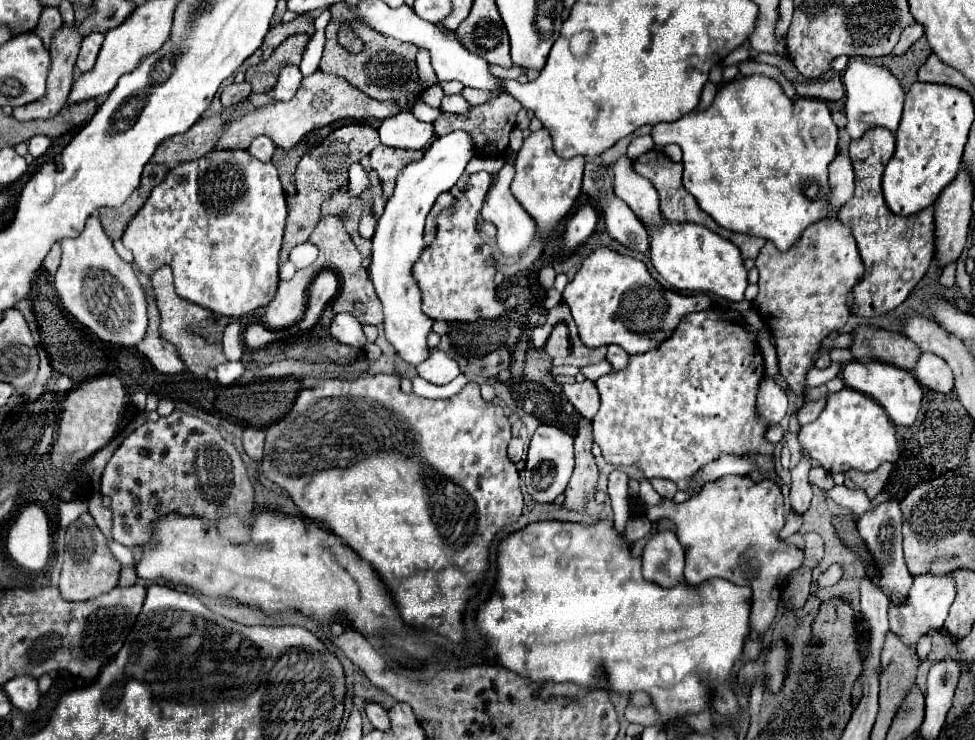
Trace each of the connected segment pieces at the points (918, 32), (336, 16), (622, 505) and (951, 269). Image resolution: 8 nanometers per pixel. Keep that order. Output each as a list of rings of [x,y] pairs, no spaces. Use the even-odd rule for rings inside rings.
[[[919,23],[909,25],[909,27],[901,33],[901,39],[899,39],[899,43],[895,45],[895,49],[893,49],[891,55],[903,55],[903,53],[905,53],[921,35],[923,35],[923,27],[921,27]]]
[[[337,3],[331,7],[331,11],[333,11],[333,17],[327,25],[327,41],[325,41],[325,49],[323,49],[323,57],[321,57],[321,67],[319,67],[323,73],[339,75],[339,77],[347,79],[351,85],[355,85],[357,89],[361,89],[365,95],[379,99],[379,101],[399,101],[401,97],[405,99],[405,97],[419,97],[421,95],[423,85],[421,85],[417,71],[415,71],[417,47],[413,43],[397,41],[393,37],[377,33],[367,23],[361,23],[361,21],[357,23],[347,3]],[[339,21],[351,21],[355,33],[367,43],[363,53],[351,55],[337,43],[335,31],[339,29]]]
[[[615,469],[609,475],[609,497],[611,497],[611,505],[613,505],[613,513],[615,513],[615,523],[619,529],[623,529],[625,521],[629,519],[627,481],[629,481],[629,477],[619,469]]]
[[[951,261],[951,263],[947,263],[945,265],[945,269],[943,269],[943,273],[941,273],[941,285],[945,285],[945,287],[953,287],[955,285],[955,261]]]

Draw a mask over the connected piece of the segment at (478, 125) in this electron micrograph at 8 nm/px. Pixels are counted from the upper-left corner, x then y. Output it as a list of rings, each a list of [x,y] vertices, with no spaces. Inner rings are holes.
[[[503,93],[499,95],[495,101],[489,101],[487,105],[477,105],[471,107],[471,113],[467,115],[451,115],[451,113],[441,113],[441,117],[433,123],[435,127],[435,137],[443,137],[451,131],[459,131],[463,129],[465,133],[469,133],[471,143],[475,147],[477,153],[481,153],[485,157],[503,157],[503,153],[507,153],[507,145],[509,145],[509,133],[516,126],[516,115],[521,109],[519,102],[513,99],[511,95]],[[499,153],[499,155],[497,155]]]

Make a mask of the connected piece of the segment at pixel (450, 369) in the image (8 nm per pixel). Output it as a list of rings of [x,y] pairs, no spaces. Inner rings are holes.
[[[433,351],[423,363],[417,365],[417,373],[435,385],[447,385],[459,375],[459,367],[455,359],[445,355],[443,351]]]

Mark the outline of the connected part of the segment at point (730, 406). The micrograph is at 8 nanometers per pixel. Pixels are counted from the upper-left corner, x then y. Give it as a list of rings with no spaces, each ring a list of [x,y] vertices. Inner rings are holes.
[[[717,311],[685,317],[661,349],[631,355],[627,369],[611,371],[595,381],[601,395],[601,407],[591,421],[595,443],[601,447],[607,463],[617,467],[639,463],[647,479],[671,479],[679,489],[687,487],[697,469],[719,459],[723,453],[773,455],[773,443],[763,437],[767,425],[755,415],[755,399],[763,375],[761,349],[739,325],[731,325]]]

